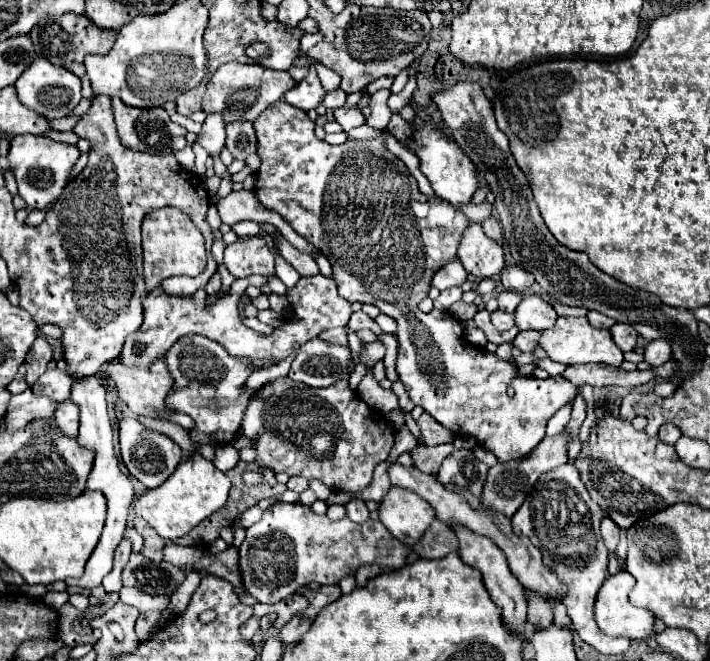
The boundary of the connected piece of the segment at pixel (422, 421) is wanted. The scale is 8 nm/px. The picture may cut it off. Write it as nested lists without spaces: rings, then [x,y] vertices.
[[[424,412],[419,418],[419,428],[423,443],[426,446],[434,446],[449,443],[455,440],[455,435],[438,423],[431,415]]]

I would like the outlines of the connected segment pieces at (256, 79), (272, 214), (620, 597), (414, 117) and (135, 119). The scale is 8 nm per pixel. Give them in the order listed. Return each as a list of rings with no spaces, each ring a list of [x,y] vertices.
[[[224,63],[208,81],[208,91],[204,95],[202,111],[204,113],[222,113],[224,121],[256,121],[258,115],[274,105],[282,93],[290,91],[296,81],[288,71],[274,71],[262,65],[242,65],[242,63]]]
[[[236,191],[236,193],[230,193],[226,197],[220,197],[220,201],[216,203],[218,207],[218,213],[220,213],[220,219],[222,223],[226,225],[234,225],[238,221],[244,221],[244,219],[250,219],[250,221],[258,221],[258,223],[272,223],[298,251],[314,257],[318,253],[318,249],[308,243],[304,237],[300,237],[276,211],[268,211],[264,209],[256,197],[254,197],[254,191]]]
[[[620,571],[616,575],[606,577],[606,581],[602,583],[598,595],[596,595],[596,603],[594,603],[594,617],[598,627],[612,637],[628,637],[628,639],[648,639],[652,637],[652,625],[654,625],[654,615],[646,609],[634,607],[628,599],[630,589],[634,587],[634,577],[628,571]]]
[[[406,105],[400,111],[400,117],[410,123],[414,127],[414,133],[410,137],[410,141],[406,143],[406,149],[410,149],[418,159],[420,159],[420,171],[426,175],[426,179],[432,183],[432,189],[436,191],[438,197],[442,197],[444,201],[452,203],[452,205],[460,205],[460,203],[470,203],[474,191],[478,189],[478,173],[474,169],[474,163],[462,153],[462,149],[458,149],[458,145],[454,141],[450,141],[440,129],[434,129],[432,125],[428,125],[418,111],[412,105]]]
[[[112,97],[112,111],[120,141],[136,151],[170,153],[170,135],[186,135],[186,129],[172,123],[162,107],[138,109]]]

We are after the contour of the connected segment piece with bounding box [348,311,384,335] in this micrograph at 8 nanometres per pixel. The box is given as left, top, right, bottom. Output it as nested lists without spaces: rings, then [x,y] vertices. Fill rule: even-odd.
[[[356,311],[356,313],[352,313],[348,325],[350,325],[354,331],[360,331],[360,329],[372,329],[376,335],[380,335],[381,333],[384,334],[377,323],[374,323],[364,311]]]

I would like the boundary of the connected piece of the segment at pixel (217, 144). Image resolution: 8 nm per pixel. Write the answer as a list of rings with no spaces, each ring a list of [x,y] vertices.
[[[208,115],[206,121],[202,123],[202,131],[196,135],[196,141],[210,151],[210,155],[220,153],[220,149],[224,147],[224,121],[218,115]]]

